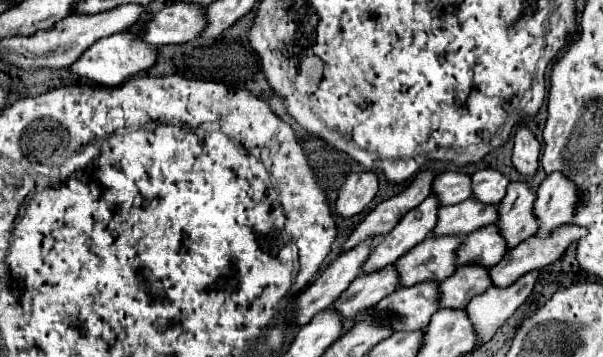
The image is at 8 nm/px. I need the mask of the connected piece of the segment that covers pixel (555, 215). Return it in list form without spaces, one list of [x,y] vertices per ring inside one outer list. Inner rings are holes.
[[[562,172],[546,174],[538,188],[536,216],[540,220],[538,236],[550,234],[550,230],[572,222],[578,208],[578,188]]]

